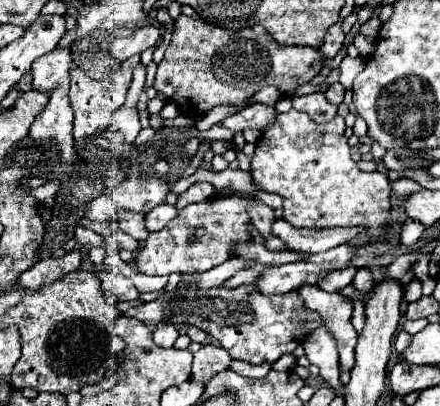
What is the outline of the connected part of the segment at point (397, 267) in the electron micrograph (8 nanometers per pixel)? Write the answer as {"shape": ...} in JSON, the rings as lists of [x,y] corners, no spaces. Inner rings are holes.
{"shape":[[[411,253],[397,257],[391,265],[387,265],[385,277],[395,277],[401,285],[407,285],[407,283],[413,279],[413,273],[411,273],[411,269],[409,269],[413,261],[415,261],[415,257],[413,257]],[[399,277],[401,277],[401,279],[399,279]]]}

